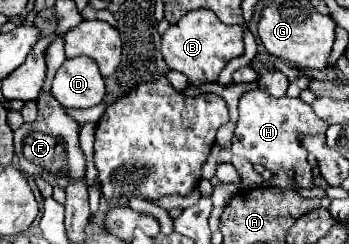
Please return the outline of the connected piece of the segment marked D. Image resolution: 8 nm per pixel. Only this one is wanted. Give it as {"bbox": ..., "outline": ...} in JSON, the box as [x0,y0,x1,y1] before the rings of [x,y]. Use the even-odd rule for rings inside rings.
{"bbox":[51,55,105,109],"outline":[[[85,55],[65,59],[55,73],[51,95],[65,107],[87,109],[99,105],[105,97],[105,83],[97,63]]]}

